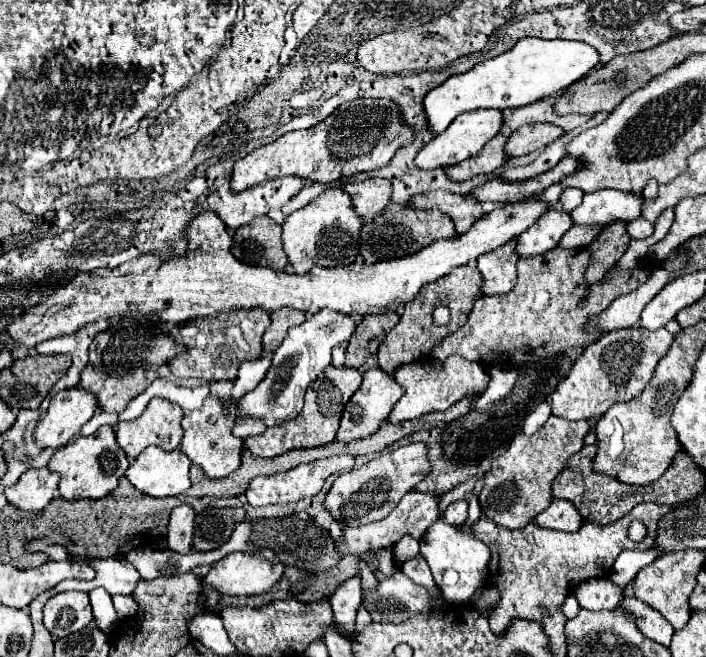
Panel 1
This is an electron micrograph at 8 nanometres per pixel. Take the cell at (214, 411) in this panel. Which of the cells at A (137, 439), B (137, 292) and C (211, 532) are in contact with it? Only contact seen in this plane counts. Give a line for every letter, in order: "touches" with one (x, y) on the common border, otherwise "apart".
A: touches (182, 430)
B: apart
C: apart

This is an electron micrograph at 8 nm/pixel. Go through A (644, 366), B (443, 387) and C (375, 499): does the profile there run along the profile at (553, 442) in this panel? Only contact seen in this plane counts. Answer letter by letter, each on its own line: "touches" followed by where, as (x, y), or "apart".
A: touches (568, 419)
B: apart
C: apart

